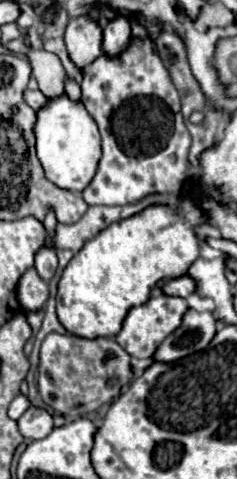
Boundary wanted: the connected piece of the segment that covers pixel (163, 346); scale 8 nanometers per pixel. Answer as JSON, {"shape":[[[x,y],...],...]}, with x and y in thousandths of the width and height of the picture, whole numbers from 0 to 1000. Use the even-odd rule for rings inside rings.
{"shape":[[[793,645],[776,653],[768,678],[675,716],[658,729],[658,741],[641,741],[641,754],[675,758],[726,758],[768,745],[785,745],[810,733],[852,733],[911,695],[911,666],[895,653]]]}

